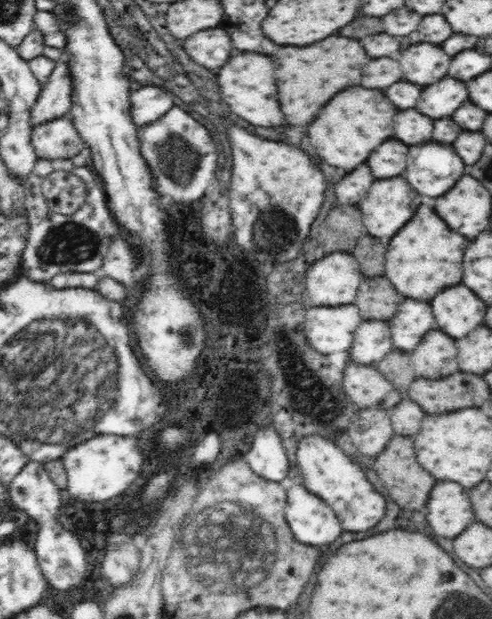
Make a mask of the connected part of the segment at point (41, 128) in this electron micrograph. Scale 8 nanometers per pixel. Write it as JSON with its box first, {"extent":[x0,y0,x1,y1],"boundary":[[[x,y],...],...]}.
{"extent":[31,115,86,160],"boundary":[[[69,115],[34,126],[31,145],[39,159],[51,160],[69,160],[86,147]]]}

